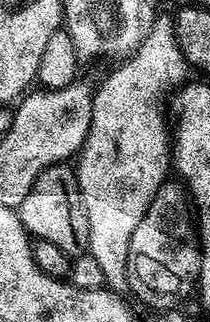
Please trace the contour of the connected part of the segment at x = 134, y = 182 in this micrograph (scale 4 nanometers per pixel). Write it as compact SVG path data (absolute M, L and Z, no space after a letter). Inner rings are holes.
M156 16L149 35L145 35L134 53L116 65L119 66L100 83L99 89L97 85L94 90L91 126L83 148L77 154L77 176L79 194L89 219L89 253L101 267L106 288L123 291L127 289L129 239L133 239L133 231L137 231L137 219L145 219L149 207L160 196L163 175L169 167L169 127L163 123L158 97L165 96L171 88L174 90L189 73L175 38L172 18ZM101 159L111 159L107 165L109 169L99 167ZM123 205L129 211L133 207L135 219L125 227L115 229L115 213L123 213Z

